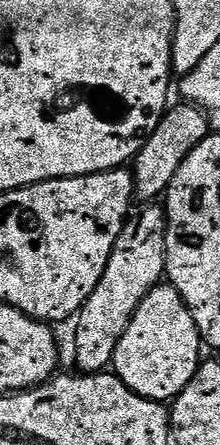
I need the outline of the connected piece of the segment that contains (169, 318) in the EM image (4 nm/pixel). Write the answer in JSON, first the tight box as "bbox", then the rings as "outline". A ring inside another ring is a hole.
{"bbox":[111,285,203,401],"outline":[[[158,285],[143,297],[111,364],[112,374],[122,379],[139,397],[172,401],[195,377],[203,362],[203,340],[183,297],[171,285]]]}

